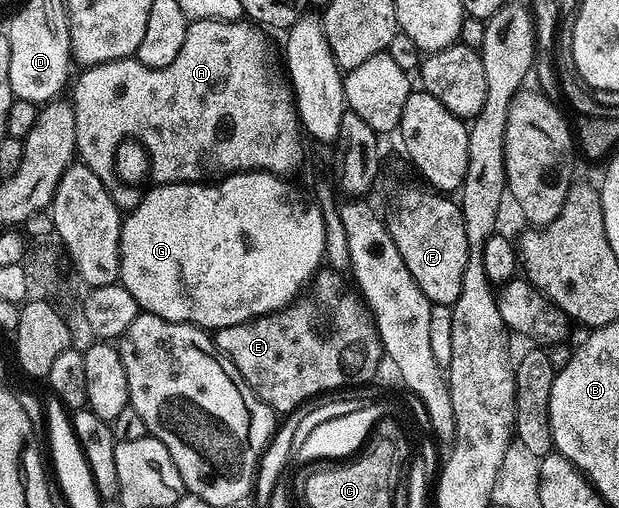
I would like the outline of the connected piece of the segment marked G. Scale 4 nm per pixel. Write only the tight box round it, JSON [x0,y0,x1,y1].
[119,172,325,330]

